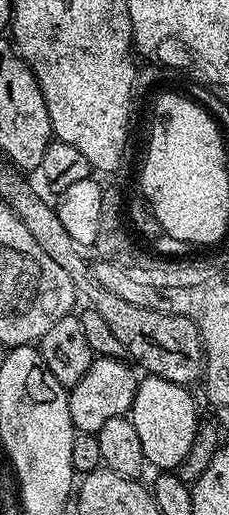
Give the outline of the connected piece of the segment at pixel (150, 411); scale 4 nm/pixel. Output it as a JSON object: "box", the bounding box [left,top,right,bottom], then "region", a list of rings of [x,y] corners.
{"box":[129,375,201,471],"region":[[[147,375],[140,380],[133,395],[129,416],[141,439],[143,460],[148,466],[156,465],[156,470],[159,471],[175,471],[190,453],[193,439],[201,424],[191,391],[188,386],[157,376]]]}

